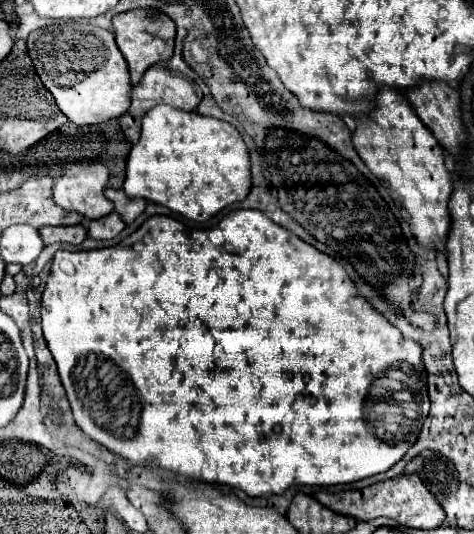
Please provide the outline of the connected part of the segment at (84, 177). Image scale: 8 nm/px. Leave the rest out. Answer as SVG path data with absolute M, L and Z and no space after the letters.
M82 163L70 167L54 185L54 203L66 211L80 213L86 221L100 219L114 211L104 197L108 169L102 163Z

